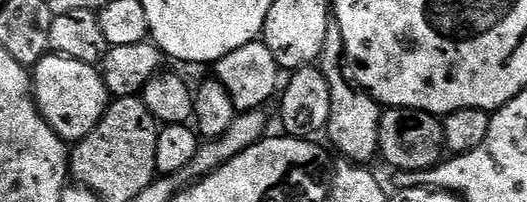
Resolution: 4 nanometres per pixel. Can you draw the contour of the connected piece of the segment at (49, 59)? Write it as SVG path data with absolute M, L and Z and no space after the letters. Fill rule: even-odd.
M46 55L32 67L33 100L43 119L66 143L82 141L103 119L108 111L111 98L101 70L96 65L79 63L79 59L67 59L56 55Z

